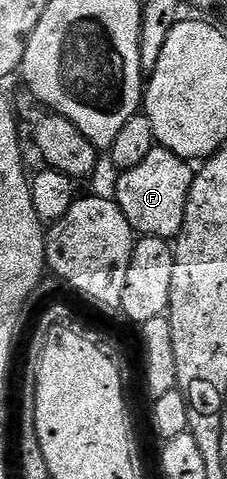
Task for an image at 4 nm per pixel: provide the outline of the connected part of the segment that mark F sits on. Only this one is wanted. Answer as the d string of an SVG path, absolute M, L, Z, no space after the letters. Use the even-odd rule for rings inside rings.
M157 146L142 161L129 171L119 172L120 180L116 183L114 201L122 209L126 221L137 236L158 237L169 241L175 240L182 229L186 217L186 201L190 193L194 167L187 159L179 159L165 147Z

